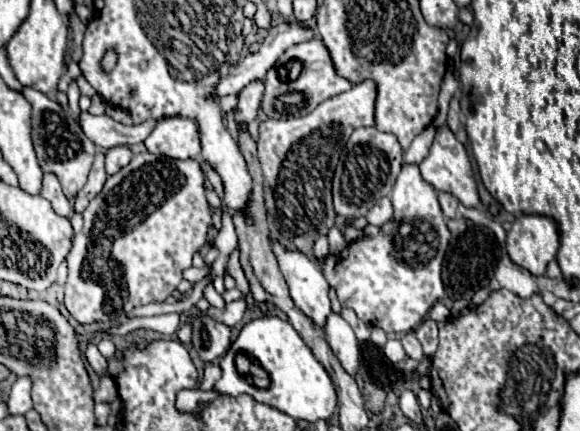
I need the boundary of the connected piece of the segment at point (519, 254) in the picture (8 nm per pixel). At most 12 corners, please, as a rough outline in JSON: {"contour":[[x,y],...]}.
{"contour":[[518,216],[506,238],[510,260],[534,276],[556,258],[558,228]]}

